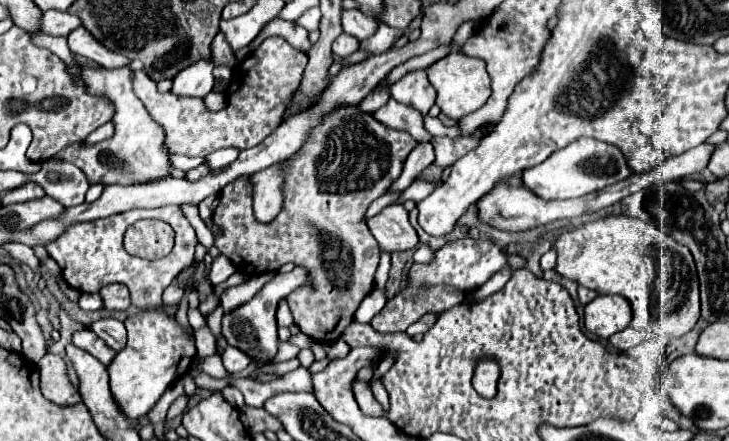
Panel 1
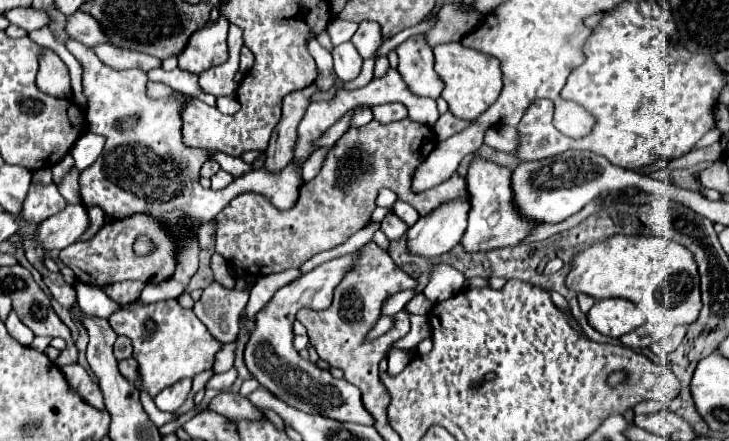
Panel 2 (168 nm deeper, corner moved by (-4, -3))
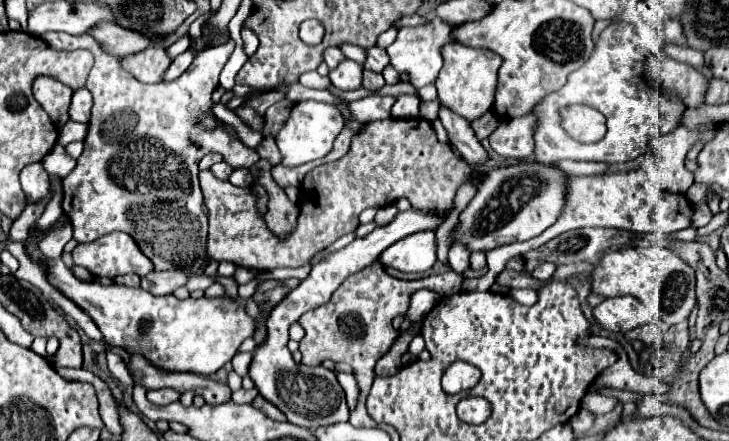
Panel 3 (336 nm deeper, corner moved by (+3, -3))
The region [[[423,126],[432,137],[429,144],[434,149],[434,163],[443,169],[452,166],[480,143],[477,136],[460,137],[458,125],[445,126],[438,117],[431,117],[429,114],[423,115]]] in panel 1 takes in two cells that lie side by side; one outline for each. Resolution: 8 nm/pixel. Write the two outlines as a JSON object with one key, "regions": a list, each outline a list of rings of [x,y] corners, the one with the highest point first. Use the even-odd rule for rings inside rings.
{"regions":[[[[429,114],[423,115],[424,130],[427,130],[431,137],[433,136],[447,136],[452,138],[460,137],[458,125],[445,126],[437,117],[431,117]]],[[[433,136],[430,145],[433,146],[436,166],[441,166],[443,169],[452,166],[456,160],[468,154],[469,151],[477,148],[480,143],[480,138],[477,136],[464,137],[447,137]]]]}

